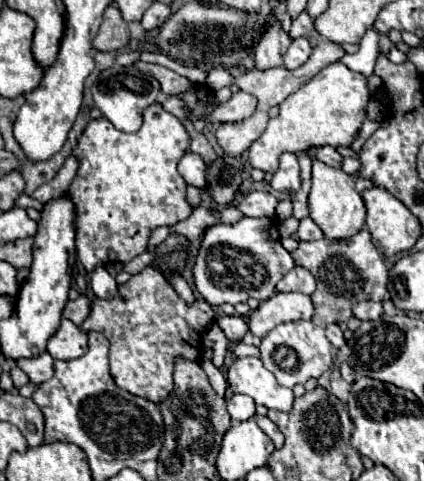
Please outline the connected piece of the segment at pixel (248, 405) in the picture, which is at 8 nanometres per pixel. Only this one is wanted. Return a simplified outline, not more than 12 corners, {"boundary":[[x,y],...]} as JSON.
{"boundary":[[232,395],[228,413],[234,421],[254,417],[256,403],[248,395]]}

